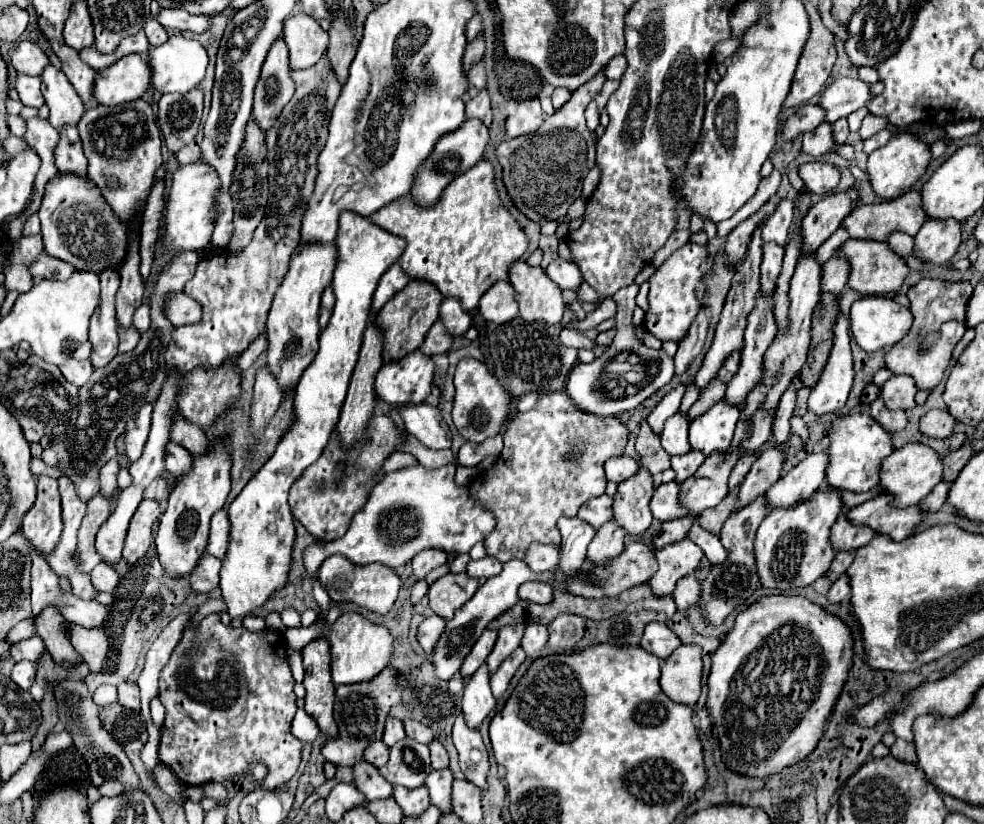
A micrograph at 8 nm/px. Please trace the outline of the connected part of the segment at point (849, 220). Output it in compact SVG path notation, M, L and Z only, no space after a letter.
M903 194L895 200L881 202L881 204L871 204L871 206L855 206L851 214L843 220L843 226L849 230L851 238L869 238L869 240L887 240L889 234L893 232L905 232L909 236L917 234L919 228L923 226L927 214L921 210L921 194Z

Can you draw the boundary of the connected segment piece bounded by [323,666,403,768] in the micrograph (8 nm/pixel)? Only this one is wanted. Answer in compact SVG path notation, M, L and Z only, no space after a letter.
M387 666L383 672L379 672L369 682L359 684L347 684L337 688L337 700L335 700L335 722L339 728L339 736L335 740L327 740L323 746L323 756L333 762L335 766L355 766L365 748L373 740L383 738L383 724L389 716L389 710L401 702L403 690L399 686L399 670Z

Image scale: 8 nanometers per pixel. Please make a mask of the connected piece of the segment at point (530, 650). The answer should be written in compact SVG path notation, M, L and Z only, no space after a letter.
M527 624L525 628L525 634L523 634L523 640L521 640L521 648L525 650L525 654L529 658L537 656L543 652L545 644L547 644L547 626L541 626L541 624Z

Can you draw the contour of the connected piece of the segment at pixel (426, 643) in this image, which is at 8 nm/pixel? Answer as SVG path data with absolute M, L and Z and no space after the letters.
M429 614L421 624L419 624L419 632L417 632L417 640L421 644L421 648L425 650L425 654L433 654L441 634L445 632L447 620L439 618L437 614Z

